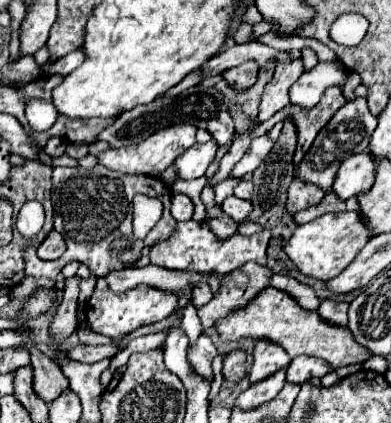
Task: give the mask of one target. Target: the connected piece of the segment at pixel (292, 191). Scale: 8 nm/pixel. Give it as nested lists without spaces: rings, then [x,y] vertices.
[[[292,182],[288,188],[288,198],[286,198],[286,212],[294,214],[302,208],[310,208],[318,204],[324,198],[324,190],[318,186],[308,186],[304,182]]]

